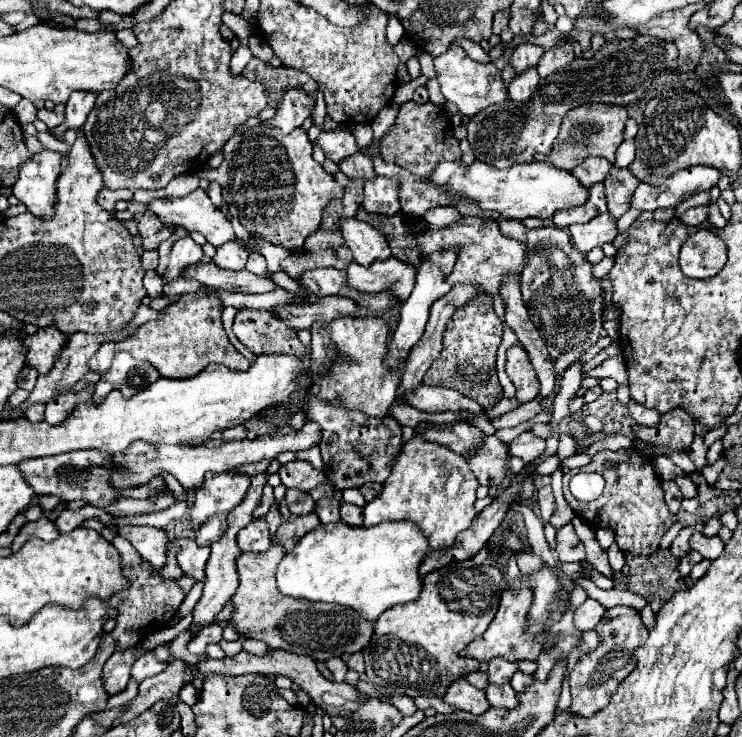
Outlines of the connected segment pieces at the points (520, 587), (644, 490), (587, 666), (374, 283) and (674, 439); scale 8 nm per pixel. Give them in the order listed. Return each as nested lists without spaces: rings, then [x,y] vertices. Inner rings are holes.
[[[518,576],[516,580],[512,580],[510,586],[502,594],[500,608],[492,624],[488,626],[488,630],[482,636],[472,640],[472,644],[462,652],[462,656],[476,658],[480,662],[488,662],[498,656],[506,660],[524,660],[524,658],[534,660],[538,652],[542,650],[542,640],[538,640],[536,636],[526,636],[526,616],[528,616],[532,600],[534,600],[534,594],[530,592],[530,580],[526,580],[526,576]]]
[[[624,448],[618,452],[600,452],[592,458],[592,464],[580,468],[578,472],[604,472],[606,488],[600,498],[592,502],[578,502],[570,490],[568,480],[572,478],[572,472],[564,474],[564,498],[574,508],[574,512],[584,518],[594,528],[606,528],[610,526],[616,532],[616,542],[622,548],[622,552],[630,554],[642,554],[650,556],[658,550],[660,538],[666,534],[666,530],[678,520],[676,514],[670,514],[664,502],[664,494],[660,488],[660,478],[654,472],[654,466],[648,458],[644,458],[636,448]],[[606,464],[616,464],[614,470],[606,470]]]
[[[616,606],[606,610],[604,618],[598,622],[594,630],[598,632],[602,642],[598,644],[596,650],[584,654],[568,676],[568,684],[572,692],[572,704],[568,712],[578,716],[592,716],[594,712],[602,710],[610,702],[618,684],[634,670],[634,664],[636,664],[634,650],[642,646],[648,636],[648,630],[642,624],[640,612],[628,606]]]
[[[394,256],[382,262],[374,262],[368,268],[356,262],[348,266],[348,286],[368,294],[390,292],[406,300],[414,288],[414,278],[416,278],[416,268],[408,262],[400,262]]]
[[[676,408],[660,416],[658,426],[632,426],[634,434],[644,442],[658,448],[674,448],[676,452],[686,452],[694,438],[694,418],[688,416],[684,410]]]

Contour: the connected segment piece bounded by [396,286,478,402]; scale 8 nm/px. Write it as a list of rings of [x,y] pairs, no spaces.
[[[454,286],[446,296],[442,296],[438,302],[432,304],[424,336],[408,354],[406,372],[402,374],[402,386],[398,386],[396,396],[398,402],[406,402],[406,394],[414,392],[422,384],[422,376],[426,374],[430,364],[438,358],[442,348],[442,332],[446,328],[450,314],[454,314],[454,308],[464,306],[464,302],[468,302],[476,294],[478,292],[474,286]]]

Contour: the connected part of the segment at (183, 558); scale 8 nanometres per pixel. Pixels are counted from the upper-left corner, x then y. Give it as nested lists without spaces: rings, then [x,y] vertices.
[[[180,538],[172,540],[172,544],[178,544],[178,566],[186,576],[192,576],[194,580],[204,582],[204,566],[210,556],[210,546],[198,546],[190,538]]]

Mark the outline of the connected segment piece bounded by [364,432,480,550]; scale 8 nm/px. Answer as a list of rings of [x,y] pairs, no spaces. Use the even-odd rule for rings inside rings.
[[[416,432],[412,440],[402,444],[402,452],[392,464],[392,474],[384,482],[382,492],[364,506],[364,526],[384,520],[410,520],[426,534],[430,550],[450,546],[462,530],[470,528],[476,516],[474,502],[478,486],[464,456],[454,454],[442,444],[424,440]]]

